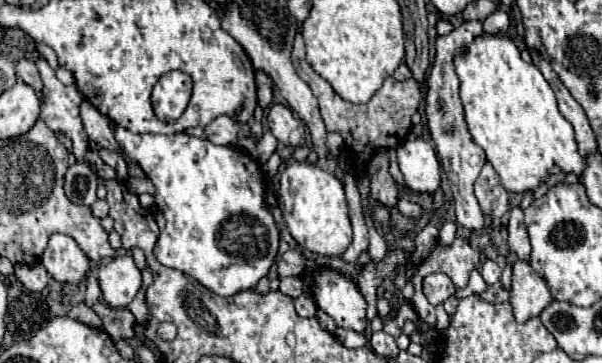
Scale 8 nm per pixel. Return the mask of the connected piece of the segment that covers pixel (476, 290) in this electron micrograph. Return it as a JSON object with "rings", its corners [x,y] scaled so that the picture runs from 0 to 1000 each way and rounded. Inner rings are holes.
{"rings":[[[786,744],[786,755],[782,755],[782,766],[779,766],[776,793],[762,799],[762,804],[759,804],[759,815],[762,815],[762,821],[772,821],[772,815],[782,815],[782,810],[802,810],[806,799],[809,799],[809,782],[806,782],[802,760],[799,760],[792,744]]]}

